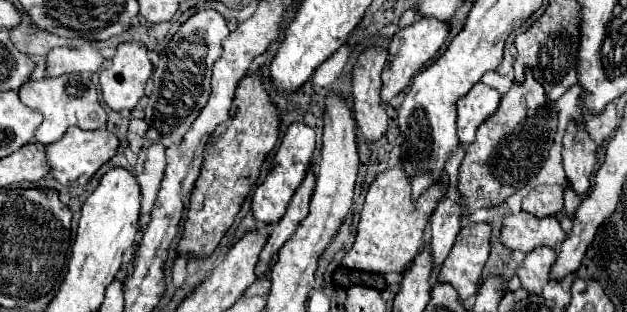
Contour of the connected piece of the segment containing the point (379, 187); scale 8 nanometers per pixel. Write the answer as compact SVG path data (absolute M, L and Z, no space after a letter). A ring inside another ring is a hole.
M401 165L379 173L375 181L369 185L355 243L345 253L341 265L369 273L381 273L381 275L403 273L419 253L423 229L427 227L429 217L443 195L445 195L443 185L435 185L433 189L429 189L429 193L425 193L425 197L421 197L421 201L413 203L409 197L409 181L405 181L405 173L401 173Z

